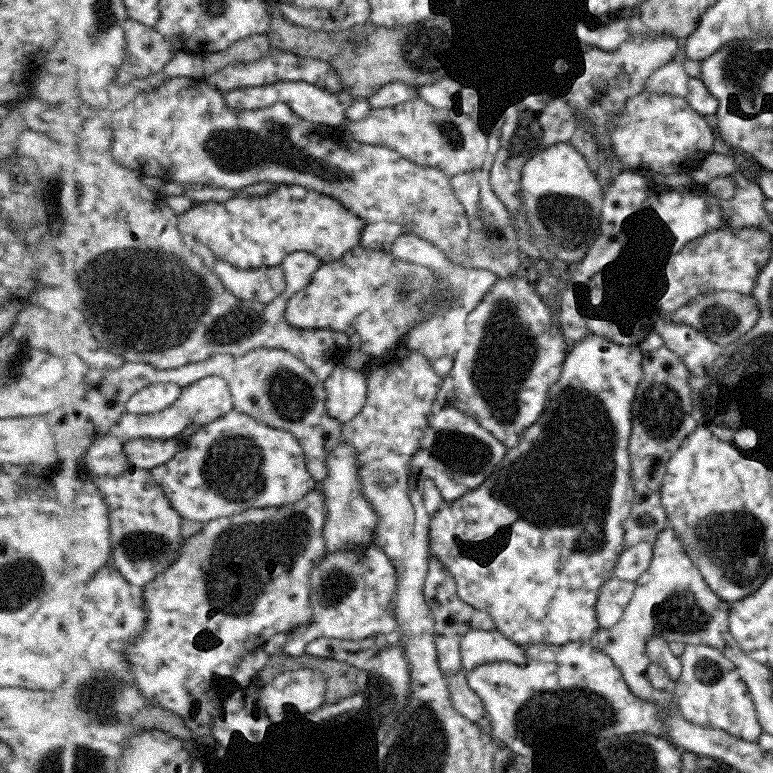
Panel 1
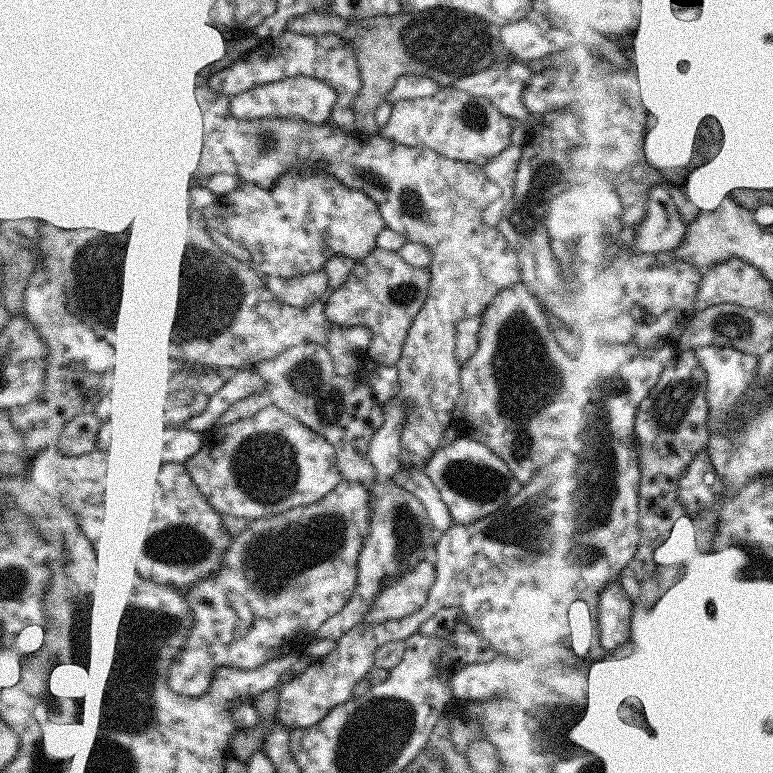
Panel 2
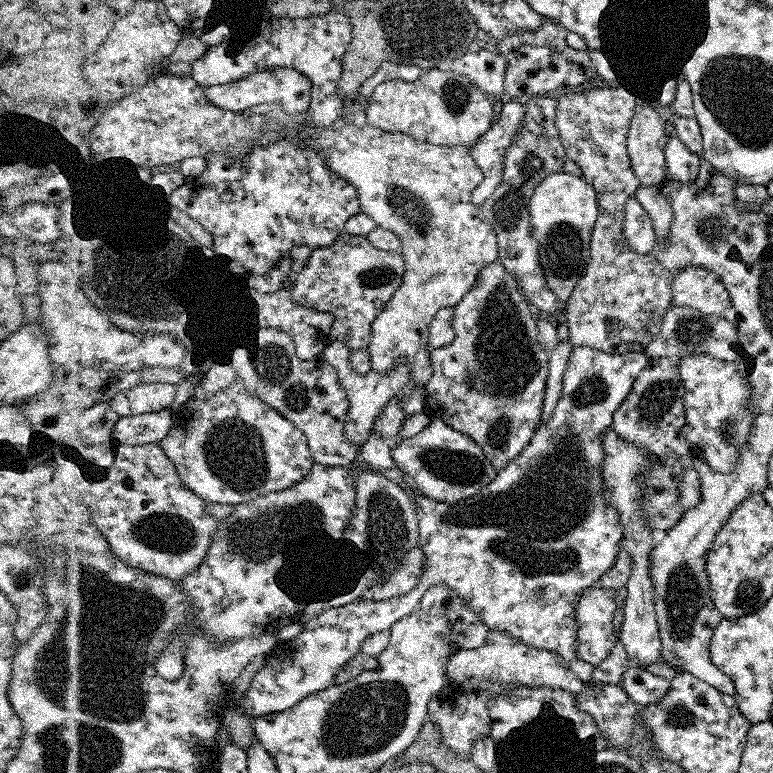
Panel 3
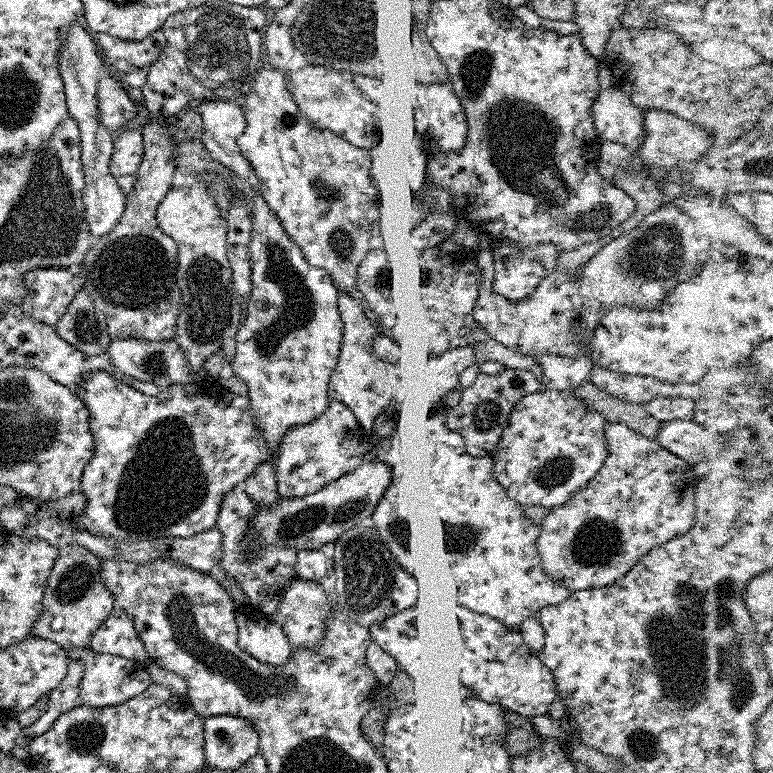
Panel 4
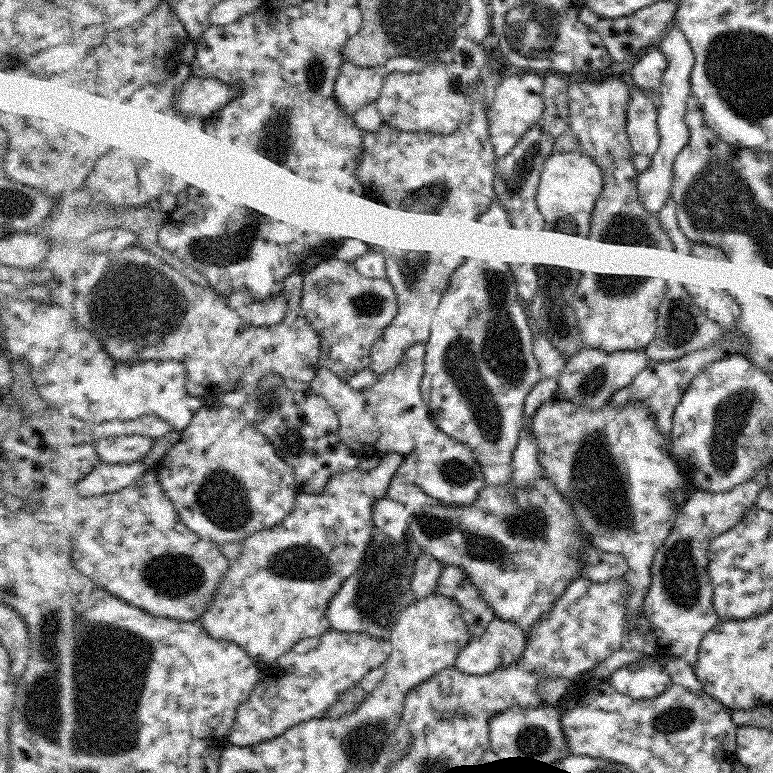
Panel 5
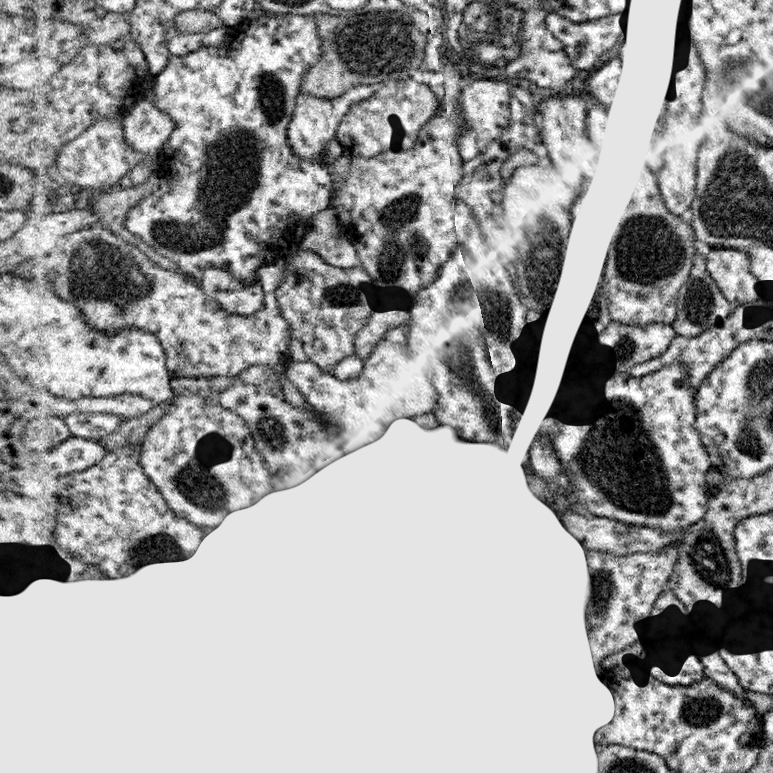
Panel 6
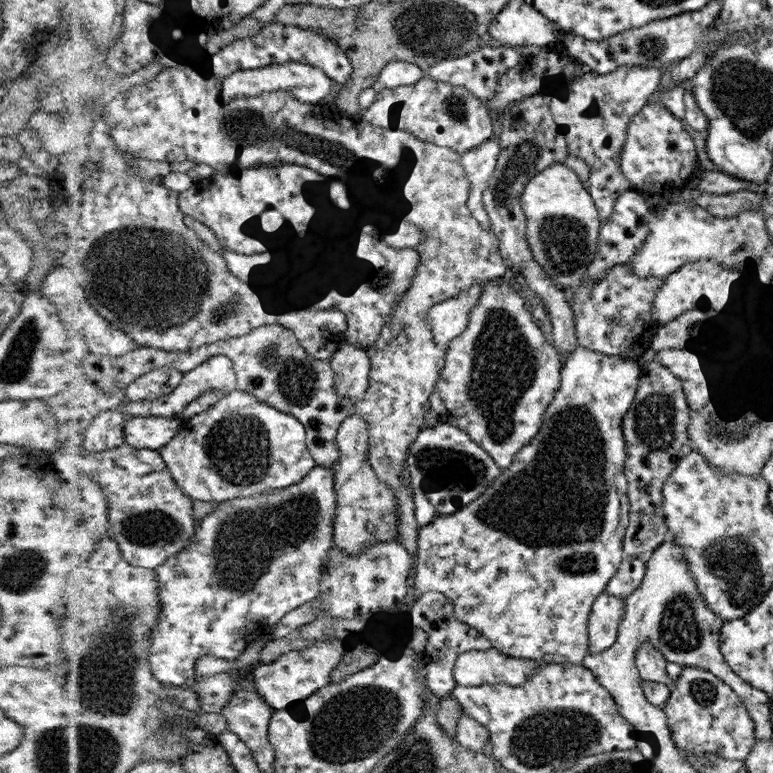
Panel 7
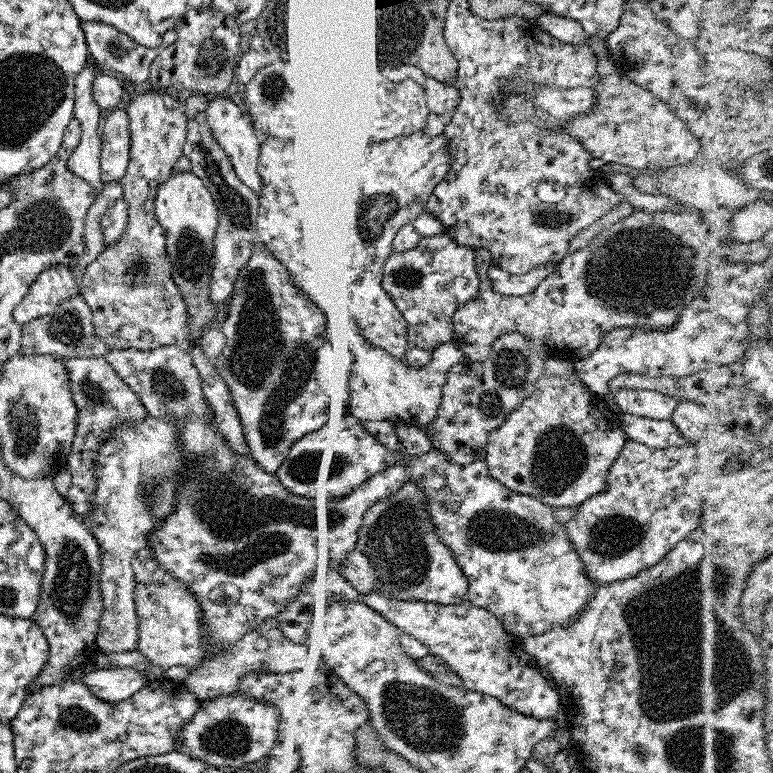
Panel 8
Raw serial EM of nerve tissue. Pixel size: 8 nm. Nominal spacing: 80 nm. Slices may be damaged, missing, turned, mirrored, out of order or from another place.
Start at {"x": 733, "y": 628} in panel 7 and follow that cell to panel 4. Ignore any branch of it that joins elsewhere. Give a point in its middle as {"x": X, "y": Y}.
{"x": 0, "y": 683}

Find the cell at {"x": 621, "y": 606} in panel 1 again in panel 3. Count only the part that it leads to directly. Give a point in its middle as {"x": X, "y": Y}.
{"x": 595, "y": 614}

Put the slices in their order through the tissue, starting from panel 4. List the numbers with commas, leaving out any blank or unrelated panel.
4, 6, 5, 8, 3, 2, 7, 1

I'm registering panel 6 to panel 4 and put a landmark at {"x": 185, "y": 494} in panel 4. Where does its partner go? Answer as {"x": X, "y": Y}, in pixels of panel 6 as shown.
{"x": 595, "y": 472}

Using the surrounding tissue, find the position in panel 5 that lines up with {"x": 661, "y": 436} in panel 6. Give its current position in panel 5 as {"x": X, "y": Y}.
{"x": 635, "y": 459}

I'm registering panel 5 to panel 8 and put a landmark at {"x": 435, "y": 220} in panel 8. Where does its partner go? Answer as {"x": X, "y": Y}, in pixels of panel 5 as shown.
{"x": 345, "y": 248}

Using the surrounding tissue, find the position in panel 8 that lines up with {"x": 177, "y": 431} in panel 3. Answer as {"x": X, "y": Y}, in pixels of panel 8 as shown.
{"x": 610, "y": 432}

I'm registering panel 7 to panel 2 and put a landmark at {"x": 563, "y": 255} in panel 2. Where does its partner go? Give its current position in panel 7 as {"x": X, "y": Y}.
{"x": 539, "y": 240}

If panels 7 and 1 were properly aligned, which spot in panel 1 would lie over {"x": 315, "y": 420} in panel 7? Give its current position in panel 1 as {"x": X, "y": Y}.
{"x": 311, "y": 439}

